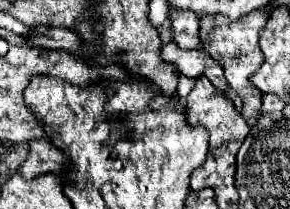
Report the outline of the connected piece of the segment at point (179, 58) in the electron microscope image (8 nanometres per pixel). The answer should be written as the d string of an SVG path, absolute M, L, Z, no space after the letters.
M169 42L161 48L161 58L169 64L175 64L185 76L205 76L217 90L227 88L223 68L205 50L181 50L175 46L175 42Z

